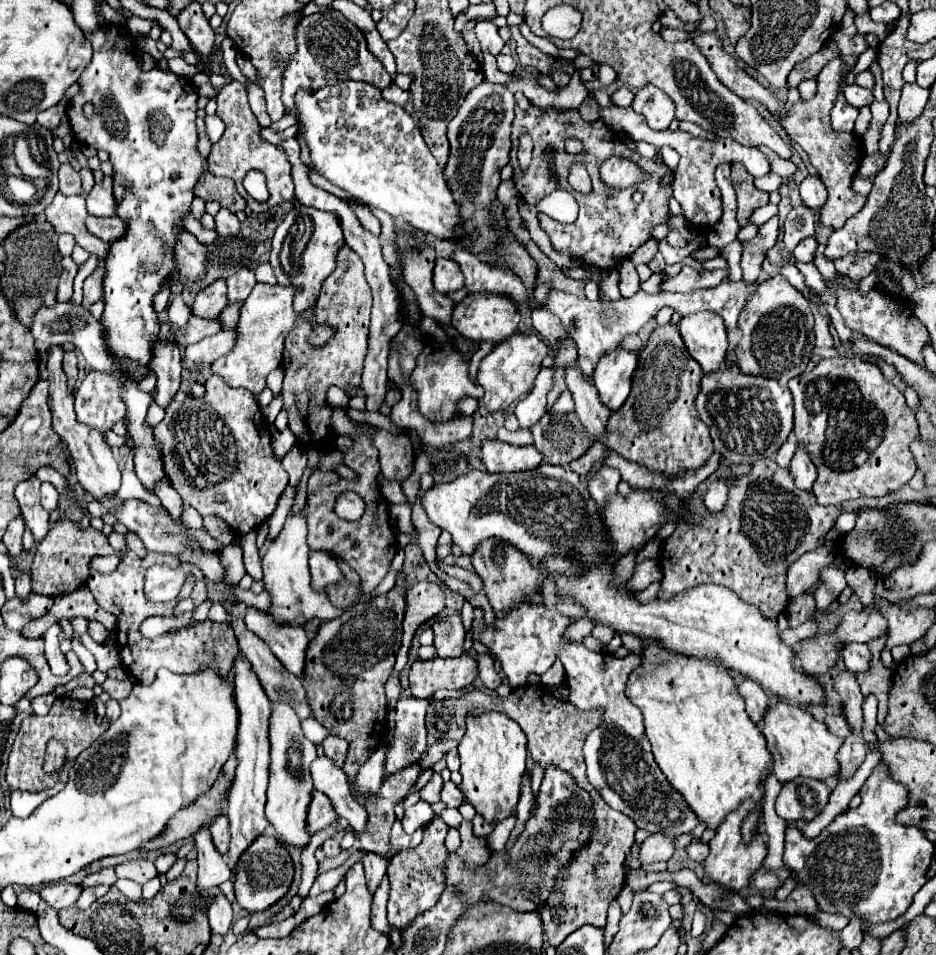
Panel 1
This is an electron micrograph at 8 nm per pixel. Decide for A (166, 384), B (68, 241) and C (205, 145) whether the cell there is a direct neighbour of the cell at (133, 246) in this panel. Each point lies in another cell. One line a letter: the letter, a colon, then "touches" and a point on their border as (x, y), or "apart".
A: touches (153, 345)
B: apart
C: touches (197, 140)

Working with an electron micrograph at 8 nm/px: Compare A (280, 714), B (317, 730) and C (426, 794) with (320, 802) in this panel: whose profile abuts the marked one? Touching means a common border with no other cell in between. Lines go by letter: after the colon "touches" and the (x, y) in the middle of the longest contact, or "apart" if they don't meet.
A: touches (306, 814)
B: apart
C: apart

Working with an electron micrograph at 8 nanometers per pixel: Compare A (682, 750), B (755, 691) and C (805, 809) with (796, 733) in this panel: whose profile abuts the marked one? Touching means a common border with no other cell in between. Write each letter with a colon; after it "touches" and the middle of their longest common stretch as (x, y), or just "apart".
A: touches (767, 747)
B: touches (765, 715)
C: touches (806, 777)

